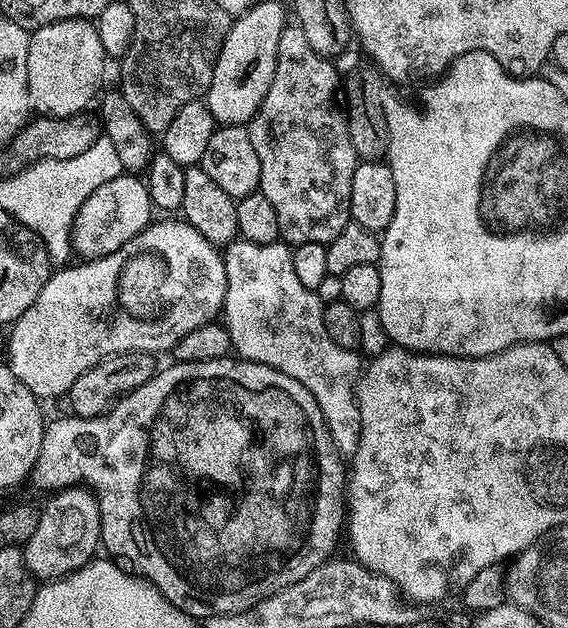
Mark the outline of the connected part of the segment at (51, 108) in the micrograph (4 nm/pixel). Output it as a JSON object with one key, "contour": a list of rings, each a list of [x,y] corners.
{"contour":[[[92,19],[56,20],[36,29],[27,50],[27,90],[32,111],[37,116],[58,118],[86,111],[102,91],[105,63],[103,42],[99,42],[99,30]]]}

